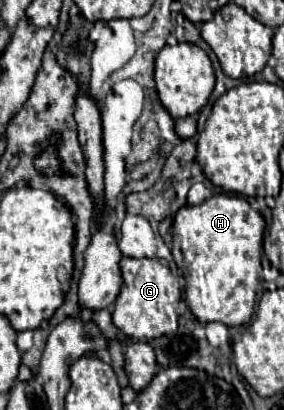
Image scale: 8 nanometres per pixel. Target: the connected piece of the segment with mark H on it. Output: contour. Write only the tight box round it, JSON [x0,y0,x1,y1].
[172,195,265,327]

